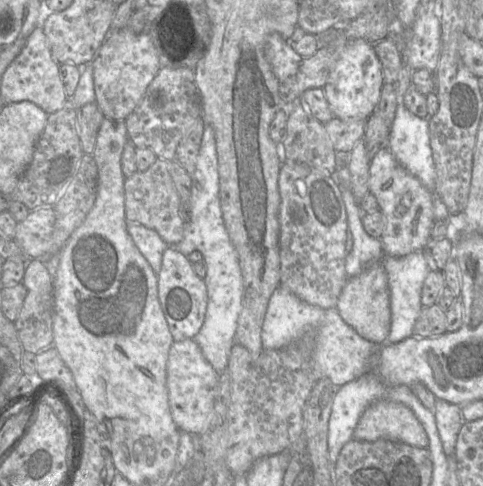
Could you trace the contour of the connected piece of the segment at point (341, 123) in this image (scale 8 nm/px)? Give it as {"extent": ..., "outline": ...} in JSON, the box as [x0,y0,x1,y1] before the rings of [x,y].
{"extent":[324,117,366,153],"outline":[[[334,117],[324,124],[335,151],[350,153],[364,137],[366,120],[341,120]]]}

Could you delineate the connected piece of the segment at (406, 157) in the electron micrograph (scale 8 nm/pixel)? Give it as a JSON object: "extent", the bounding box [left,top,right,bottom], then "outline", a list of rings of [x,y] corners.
{"extent":[387,64,451,220],"outline":[[[403,64],[399,71],[398,79],[395,83],[396,112],[391,125],[387,146],[395,156],[397,161],[413,176],[415,176],[432,194],[434,218],[446,220],[451,218],[446,205],[442,202],[436,192],[435,164],[432,156],[429,138],[428,119],[420,118],[412,114],[404,105],[404,95],[411,83],[412,71],[407,65]]]}

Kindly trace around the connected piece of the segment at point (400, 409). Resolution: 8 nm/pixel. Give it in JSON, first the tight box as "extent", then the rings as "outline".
{"extent":[353,400,428,448],"outline":[[[380,400],[362,414],[353,438],[373,442],[379,439],[399,441],[418,448],[428,448],[425,429],[411,409],[401,403]]]}

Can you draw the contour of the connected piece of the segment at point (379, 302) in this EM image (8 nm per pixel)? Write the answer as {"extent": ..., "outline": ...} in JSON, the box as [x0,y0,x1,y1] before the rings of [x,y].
{"extent":[336,262,391,345],"outline":[[[373,262],[359,275],[348,278],[336,308],[342,319],[362,338],[376,345],[385,344],[390,332],[391,310],[387,273],[382,262]]]}

